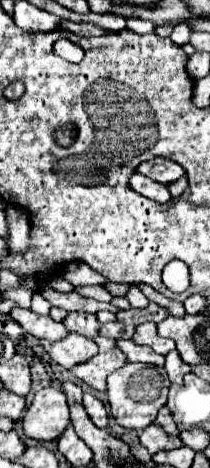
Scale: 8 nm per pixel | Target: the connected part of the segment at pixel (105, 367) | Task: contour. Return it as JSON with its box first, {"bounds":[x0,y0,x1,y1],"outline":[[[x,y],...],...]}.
{"bounds":[69,336,127,392],"outline":[[[97,336],[97,338],[95,338],[95,344],[99,346],[99,352],[97,352],[93,358],[89,358],[87,362],[75,364],[69,372],[71,372],[73,376],[77,376],[79,380],[83,380],[85,384],[89,384],[91,388],[103,392],[105,386],[107,386],[107,384],[105,384],[105,378],[107,378],[113,370],[121,368],[127,360],[125,360],[123,352],[115,346],[115,340]]]}

